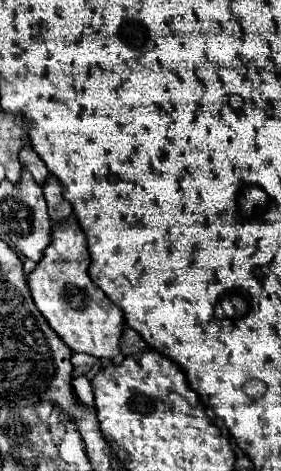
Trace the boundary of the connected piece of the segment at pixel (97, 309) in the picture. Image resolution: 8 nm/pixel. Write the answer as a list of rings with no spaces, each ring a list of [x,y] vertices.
[[[77,220],[53,226],[53,242],[45,250],[43,262],[27,276],[33,302],[45,316],[47,324],[73,350],[95,358],[115,358],[121,352],[121,334],[125,328],[123,310],[113,304],[105,292],[95,286],[87,274],[91,256],[87,238]]]

